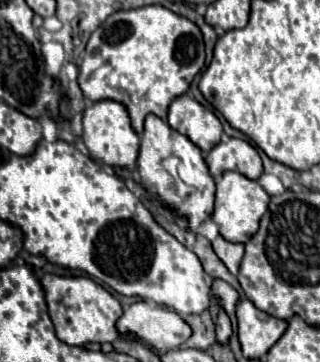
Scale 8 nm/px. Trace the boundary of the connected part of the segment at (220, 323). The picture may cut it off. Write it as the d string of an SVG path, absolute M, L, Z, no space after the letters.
M218 311L218 321L216 321L216 339L222 343L228 343L228 337L232 335L232 327L230 327L230 319L226 315L226 311Z

